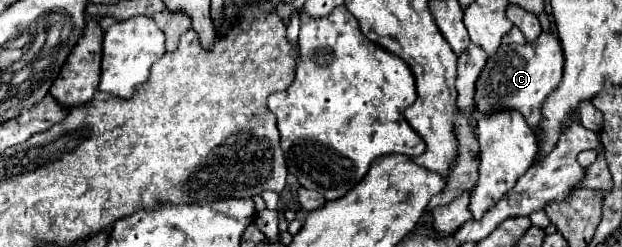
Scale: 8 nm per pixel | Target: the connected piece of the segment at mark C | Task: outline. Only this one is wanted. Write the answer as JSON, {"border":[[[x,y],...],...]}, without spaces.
{"border":[[[541,31],[539,39],[525,43],[525,45],[503,45],[495,57],[487,61],[483,67],[479,81],[477,81],[477,111],[491,113],[491,111],[505,111],[517,109],[529,127],[537,127],[541,121],[541,107],[543,101],[551,95],[553,89],[559,87],[563,79],[563,49],[559,45],[557,35],[549,31]]]}

